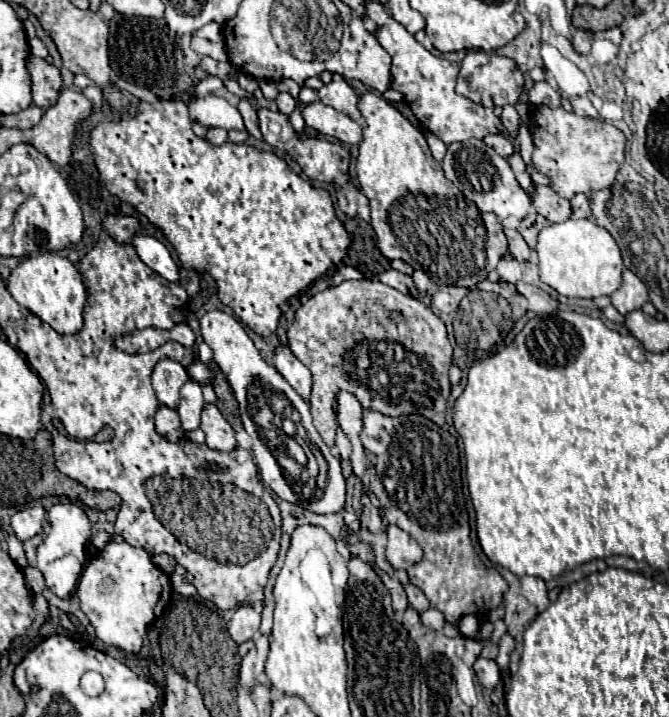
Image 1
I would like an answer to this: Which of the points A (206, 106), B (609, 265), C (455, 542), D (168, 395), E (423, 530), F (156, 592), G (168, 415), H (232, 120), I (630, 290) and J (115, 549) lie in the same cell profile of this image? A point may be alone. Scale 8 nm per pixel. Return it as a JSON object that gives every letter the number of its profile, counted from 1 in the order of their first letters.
{"A":1,"B":2,"C":3,"D":4,"E":3,"F":5,"G":6,"H":1,"I":7,"J":5}

